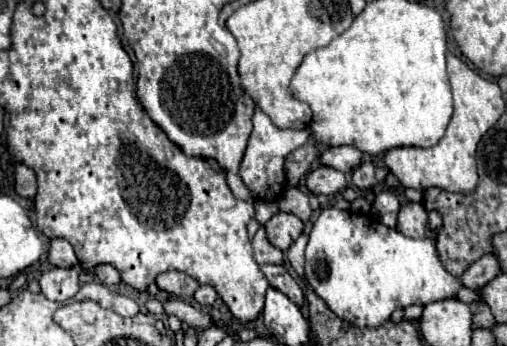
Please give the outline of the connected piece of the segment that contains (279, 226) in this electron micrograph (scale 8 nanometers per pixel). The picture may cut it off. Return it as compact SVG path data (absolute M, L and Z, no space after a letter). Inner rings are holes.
M282 211L274 213L272 219L264 225L266 235L268 235L268 241L270 241L274 247L282 249L282 251L288 251L288 247L290 247L290 245L298 239L298 235L302 233L302 227L304 227L304 223L302 223L296 215L292 215L292 213L282 213Z

